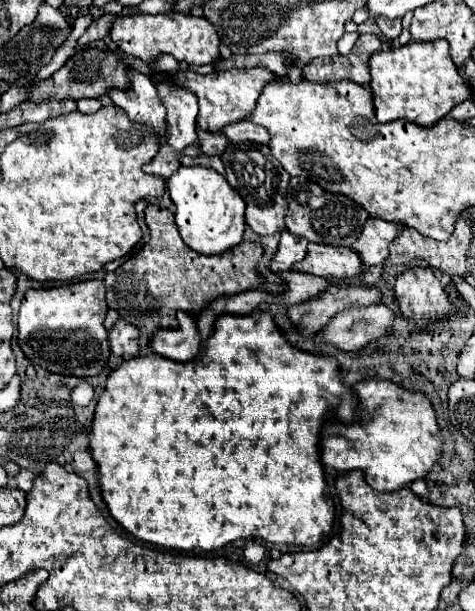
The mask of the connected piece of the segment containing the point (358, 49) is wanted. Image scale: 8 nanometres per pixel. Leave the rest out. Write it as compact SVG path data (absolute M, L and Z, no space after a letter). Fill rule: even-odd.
M361 34L347 56L315 58L303 68L303 78L311 82L353 80L355 84L369 84L369 58L381 50L381 40L375 34Z

